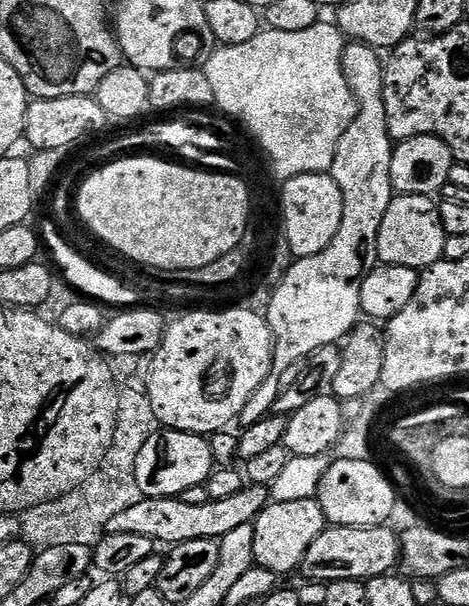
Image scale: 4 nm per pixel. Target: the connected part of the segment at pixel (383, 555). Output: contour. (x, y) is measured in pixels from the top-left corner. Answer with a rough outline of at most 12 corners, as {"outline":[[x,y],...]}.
{"outline":[[327,527],[304,580],[367,582],[394,572],[398,530]]}

